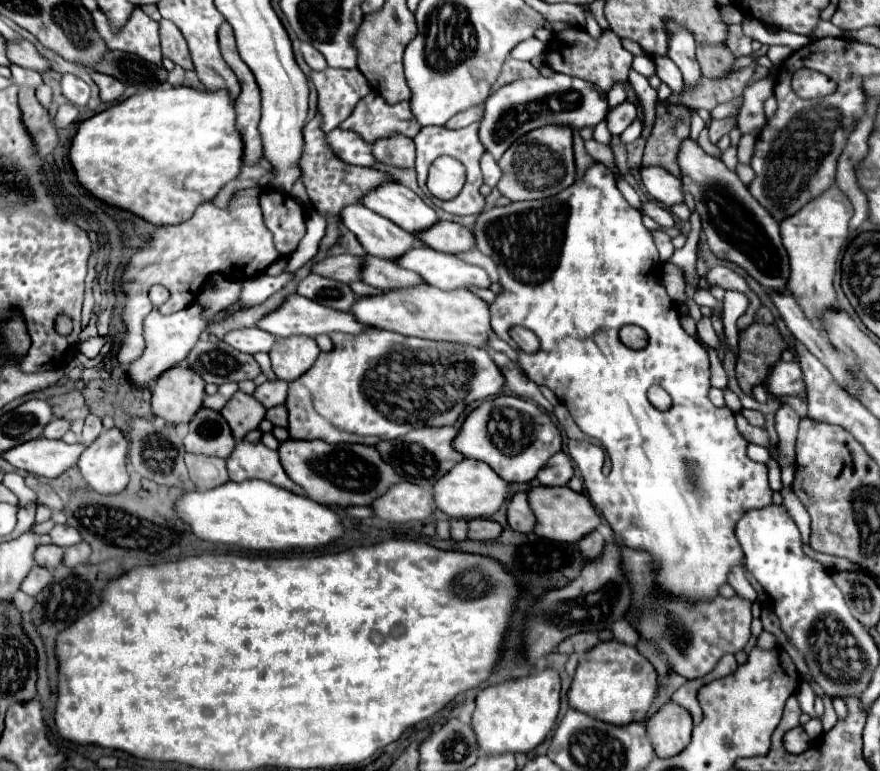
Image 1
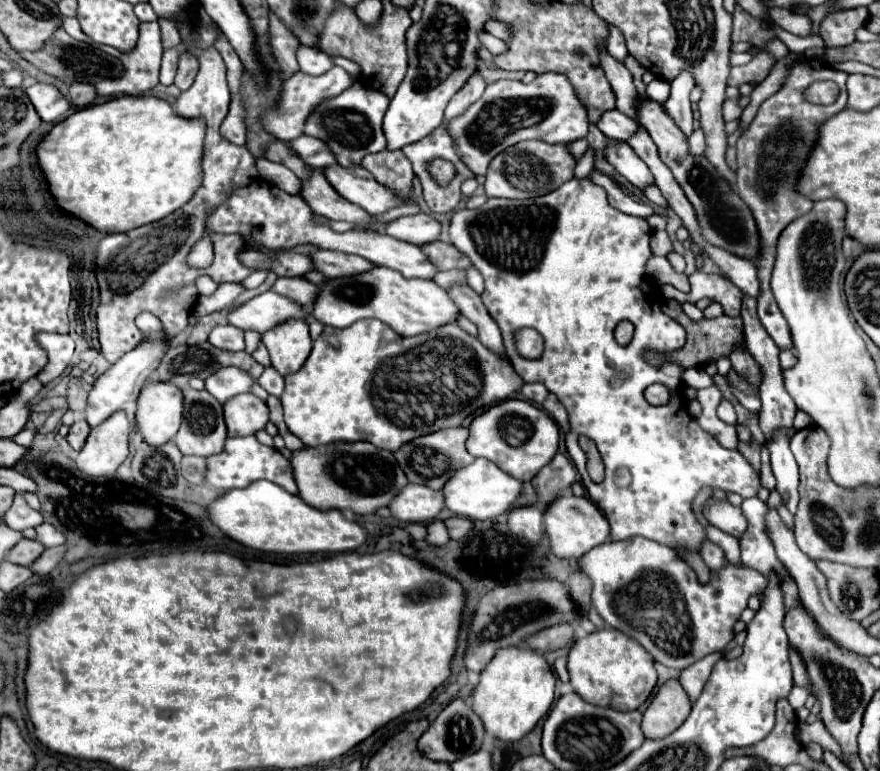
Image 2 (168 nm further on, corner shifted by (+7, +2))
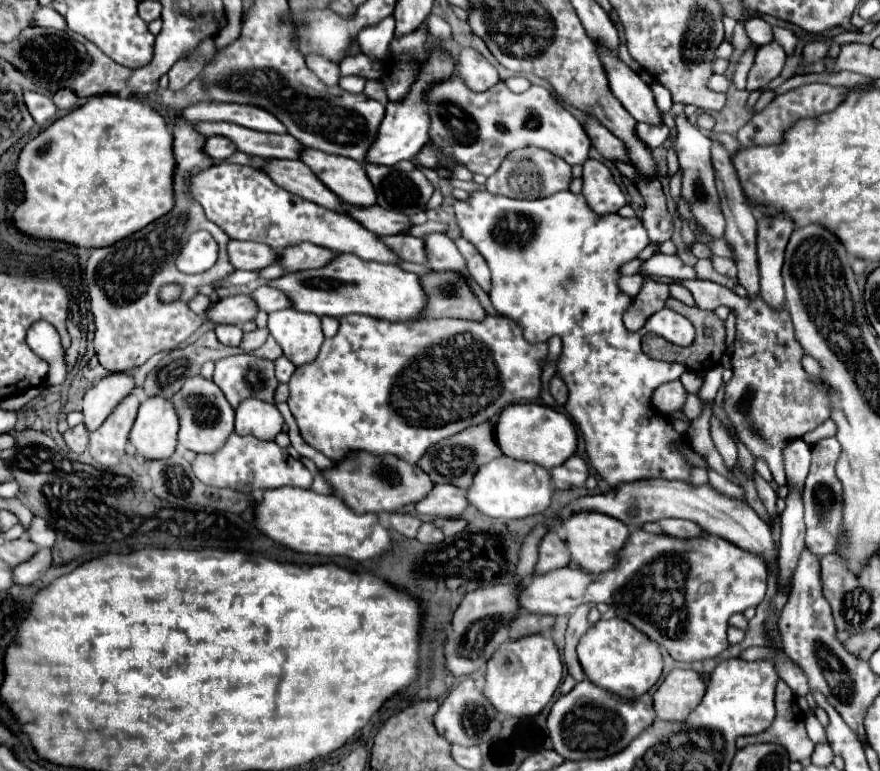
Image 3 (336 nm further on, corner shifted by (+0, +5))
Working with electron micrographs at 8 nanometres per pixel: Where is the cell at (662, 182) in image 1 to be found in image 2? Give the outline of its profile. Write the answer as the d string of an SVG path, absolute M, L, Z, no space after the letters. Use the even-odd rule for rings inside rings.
M609 139L603 155L617 169L617 173L621 173L631 185L643 189L653 183L651 171L647 169L647 165L637 157L637 153L627 143L619 143L619 141Z

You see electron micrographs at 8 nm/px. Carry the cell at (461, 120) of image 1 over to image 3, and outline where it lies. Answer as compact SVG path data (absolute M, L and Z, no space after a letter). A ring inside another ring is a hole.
M462 48L458 52L458 64L460 78L474 92L484 92L500 80L494 66L472 48Z

